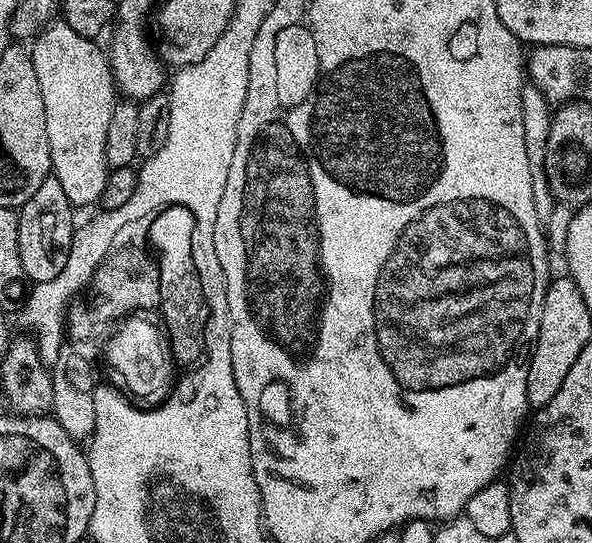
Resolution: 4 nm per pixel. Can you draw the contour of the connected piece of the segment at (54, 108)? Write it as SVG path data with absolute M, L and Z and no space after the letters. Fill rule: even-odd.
M64 20L50 22L31 42L35 76L39 76L43 92L52 173L63 184L63 192L67 192L67 200L75 208L100 203L111 169L107 136L119 91L106 51L97 44L94 39L79 35Z

